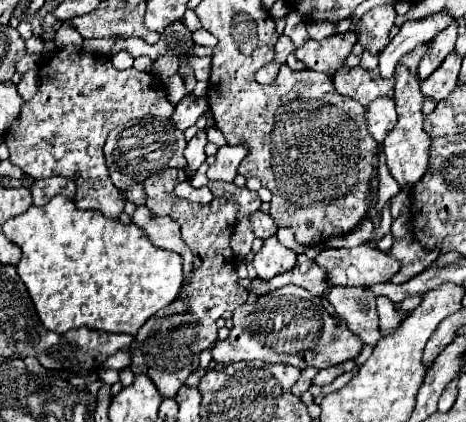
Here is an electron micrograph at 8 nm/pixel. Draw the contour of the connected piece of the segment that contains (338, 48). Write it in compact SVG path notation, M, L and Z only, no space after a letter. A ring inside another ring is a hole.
M356 33L332 35L322 41L306 41L306 45L296 49L296 57L312 71L334 75L344 67L346 57L356 45Z

